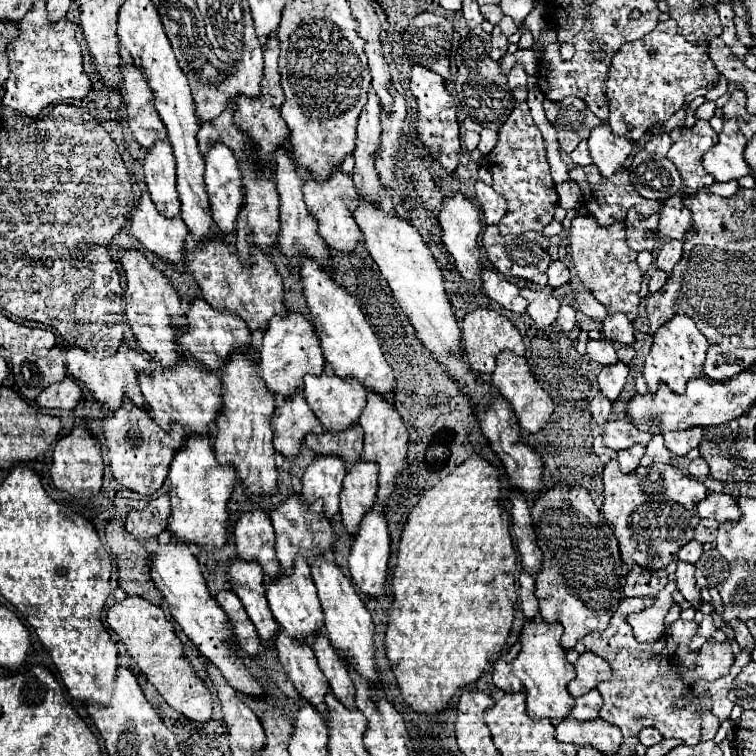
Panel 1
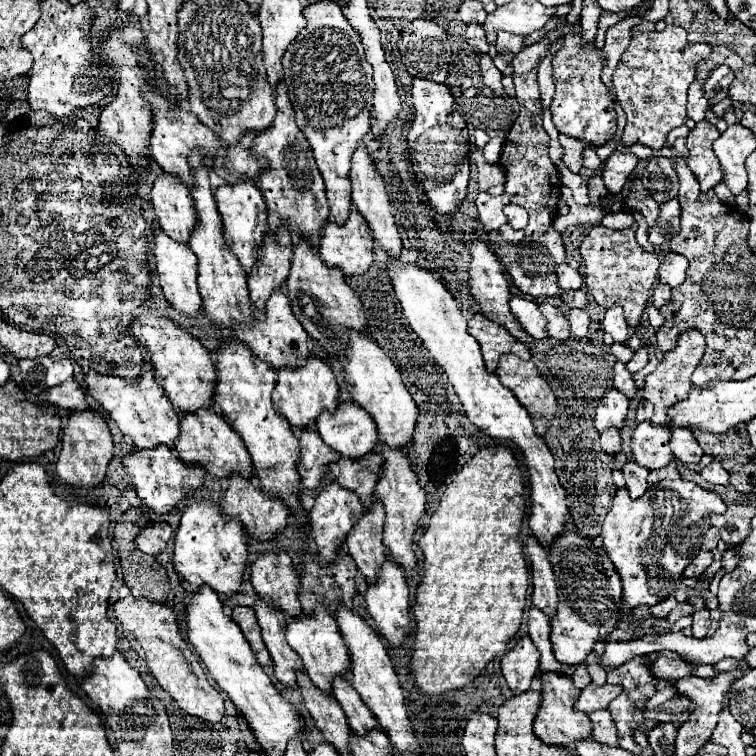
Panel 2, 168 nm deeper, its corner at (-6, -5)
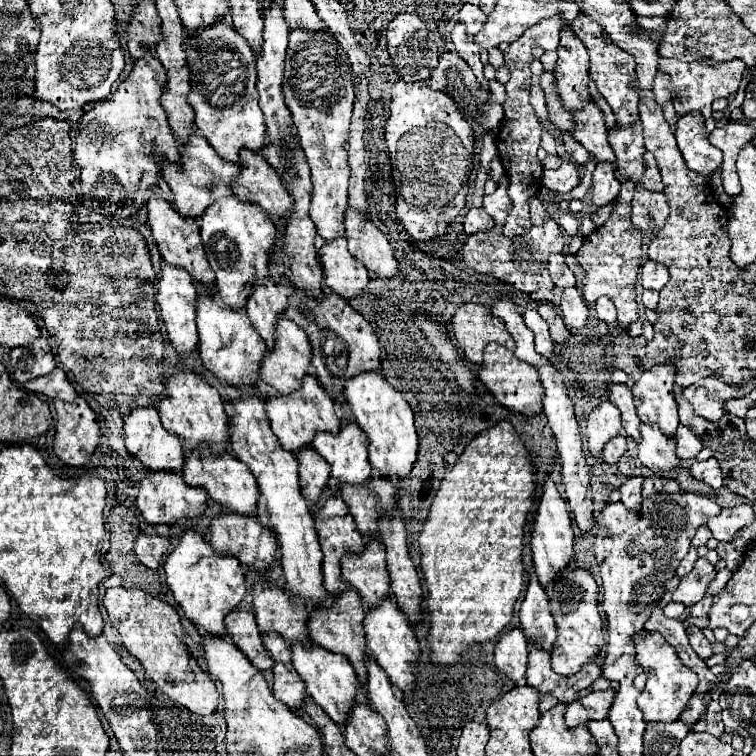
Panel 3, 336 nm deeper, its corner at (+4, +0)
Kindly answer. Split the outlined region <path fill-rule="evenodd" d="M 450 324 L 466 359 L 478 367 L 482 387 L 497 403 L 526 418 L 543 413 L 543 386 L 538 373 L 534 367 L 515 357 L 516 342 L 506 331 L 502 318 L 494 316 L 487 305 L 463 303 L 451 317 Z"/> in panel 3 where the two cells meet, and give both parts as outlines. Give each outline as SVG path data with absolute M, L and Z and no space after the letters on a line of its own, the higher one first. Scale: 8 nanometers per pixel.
M463 303L451 317L450 324L460 349L475 367L482 364L484 349L489 343L515 350L516 342L506 331L502 318L494 316L487 305Z
M489 343L483 353L483 361L478 366L478 375L482 387L487 389L497 403L524 417L534 417L543 413L543 386L538 373L525 361L515 357L503 345Z

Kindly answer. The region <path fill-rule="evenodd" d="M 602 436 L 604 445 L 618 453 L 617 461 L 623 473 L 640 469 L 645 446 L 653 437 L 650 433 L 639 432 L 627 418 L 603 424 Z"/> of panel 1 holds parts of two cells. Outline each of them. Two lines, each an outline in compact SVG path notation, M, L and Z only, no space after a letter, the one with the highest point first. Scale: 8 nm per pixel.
M627 418L603 424L602 436L604 445L616 452L619 449L628 449L634 444L648 446L653 437L650 433L639 432L630 421L627 421Z
M634 444L628 449L619 449L617 451L617 461L620 470L623 473L631 473L631 471L640 469L640 460L645 452L645 446Z

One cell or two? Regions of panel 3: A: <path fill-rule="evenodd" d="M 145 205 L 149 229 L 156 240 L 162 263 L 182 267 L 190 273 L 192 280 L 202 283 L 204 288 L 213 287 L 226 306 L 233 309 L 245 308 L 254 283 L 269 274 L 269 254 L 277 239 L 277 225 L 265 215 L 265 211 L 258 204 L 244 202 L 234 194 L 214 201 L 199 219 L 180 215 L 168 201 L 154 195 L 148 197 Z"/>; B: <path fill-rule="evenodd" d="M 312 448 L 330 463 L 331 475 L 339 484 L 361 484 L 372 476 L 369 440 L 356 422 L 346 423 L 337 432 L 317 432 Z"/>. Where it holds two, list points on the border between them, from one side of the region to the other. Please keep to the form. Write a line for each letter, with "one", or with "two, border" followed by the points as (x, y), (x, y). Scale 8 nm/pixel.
A: two, border (198, 219), (199, 234), (205, 257), (210, 269), (214, 273), (213, 286)
B: one

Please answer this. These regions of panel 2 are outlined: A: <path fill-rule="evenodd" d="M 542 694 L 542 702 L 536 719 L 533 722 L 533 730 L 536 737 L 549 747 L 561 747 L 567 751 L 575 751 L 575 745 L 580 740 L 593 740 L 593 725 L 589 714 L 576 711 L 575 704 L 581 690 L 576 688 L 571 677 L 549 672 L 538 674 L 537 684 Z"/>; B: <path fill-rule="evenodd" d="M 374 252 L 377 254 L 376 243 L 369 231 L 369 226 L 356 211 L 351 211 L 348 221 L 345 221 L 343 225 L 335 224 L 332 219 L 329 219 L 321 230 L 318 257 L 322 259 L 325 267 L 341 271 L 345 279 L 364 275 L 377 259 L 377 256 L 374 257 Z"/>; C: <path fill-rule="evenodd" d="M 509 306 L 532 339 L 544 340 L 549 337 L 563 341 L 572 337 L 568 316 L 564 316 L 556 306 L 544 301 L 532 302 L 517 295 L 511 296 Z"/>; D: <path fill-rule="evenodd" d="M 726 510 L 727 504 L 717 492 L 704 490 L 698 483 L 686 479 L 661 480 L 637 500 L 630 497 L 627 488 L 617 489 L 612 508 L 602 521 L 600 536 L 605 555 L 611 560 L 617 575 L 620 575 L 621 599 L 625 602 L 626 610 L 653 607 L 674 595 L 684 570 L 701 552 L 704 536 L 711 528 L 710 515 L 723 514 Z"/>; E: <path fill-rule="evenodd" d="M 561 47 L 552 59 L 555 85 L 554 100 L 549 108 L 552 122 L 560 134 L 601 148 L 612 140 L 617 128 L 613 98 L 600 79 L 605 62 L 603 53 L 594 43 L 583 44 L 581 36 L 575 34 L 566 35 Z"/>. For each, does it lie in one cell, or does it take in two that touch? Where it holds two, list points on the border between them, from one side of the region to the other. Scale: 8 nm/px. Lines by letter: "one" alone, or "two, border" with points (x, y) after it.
A: one
B: one
C: two, border (539, 302), (538, 308), (546, 319), (546, 330), (549, 336)
D: one
E: one

